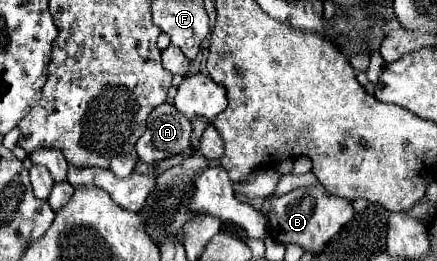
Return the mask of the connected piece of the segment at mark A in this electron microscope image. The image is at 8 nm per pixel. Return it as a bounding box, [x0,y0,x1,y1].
[135,103,191,163]

